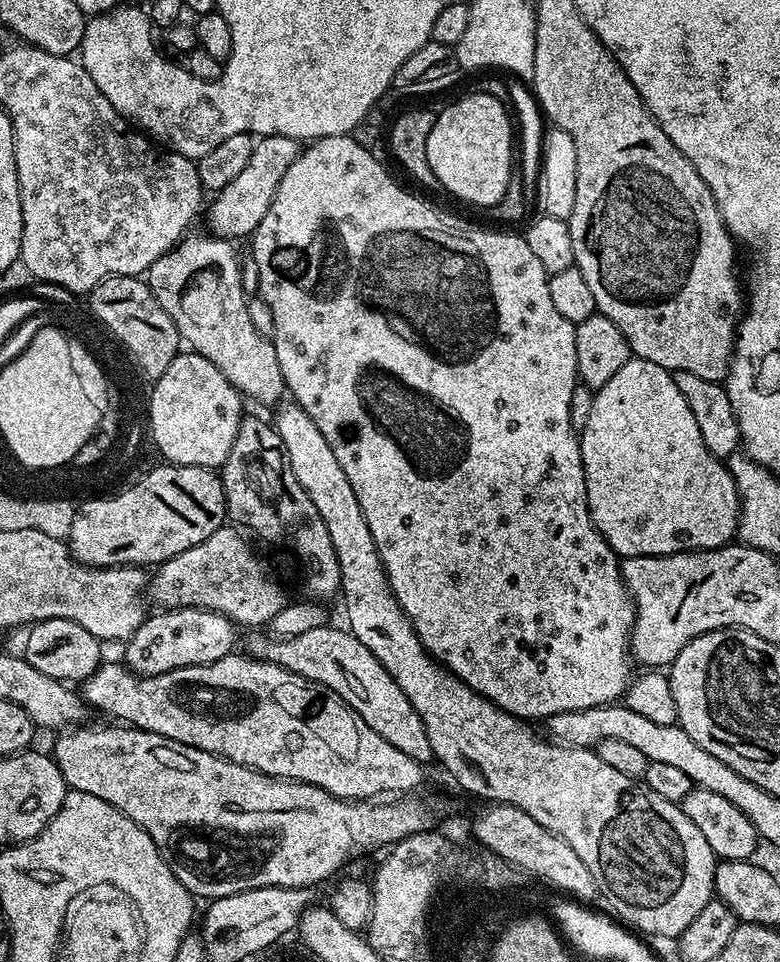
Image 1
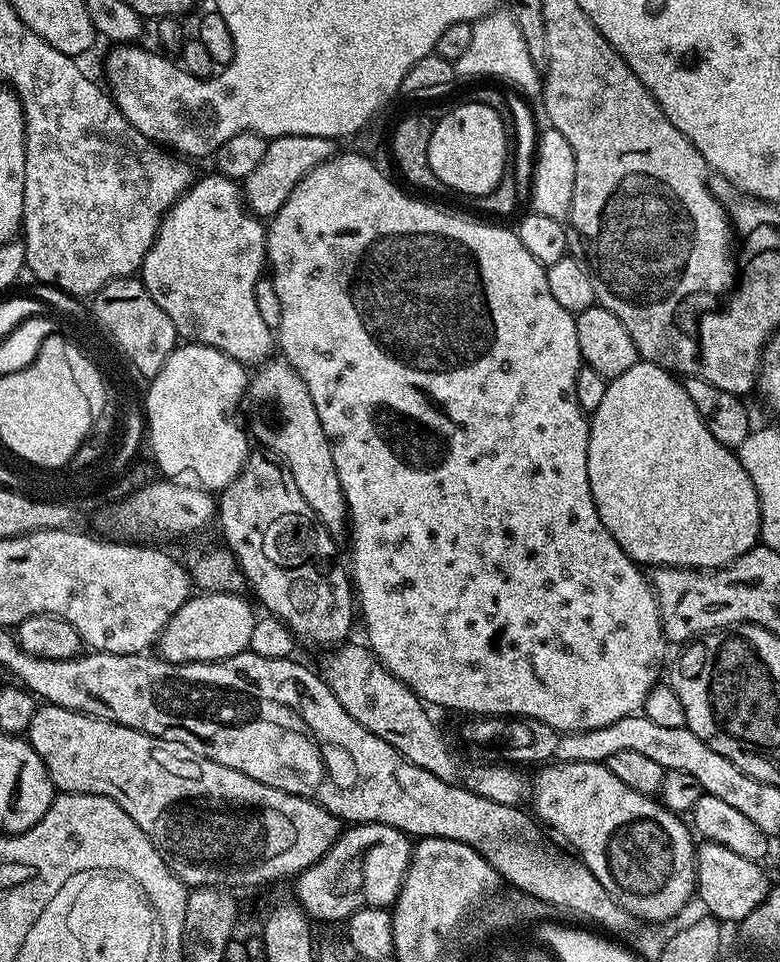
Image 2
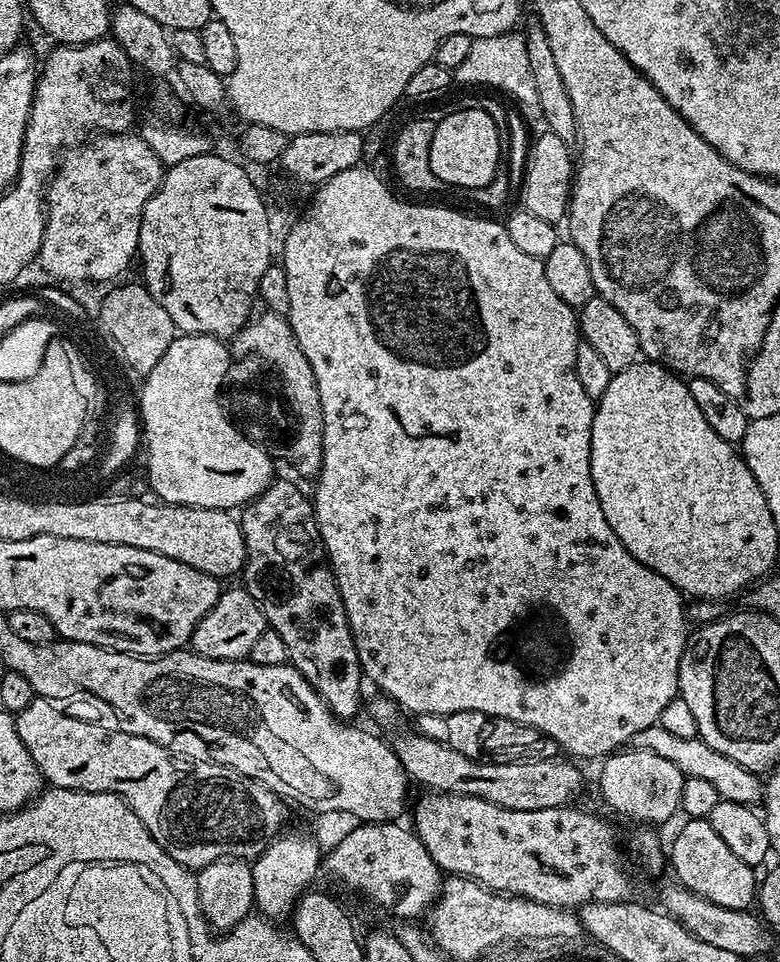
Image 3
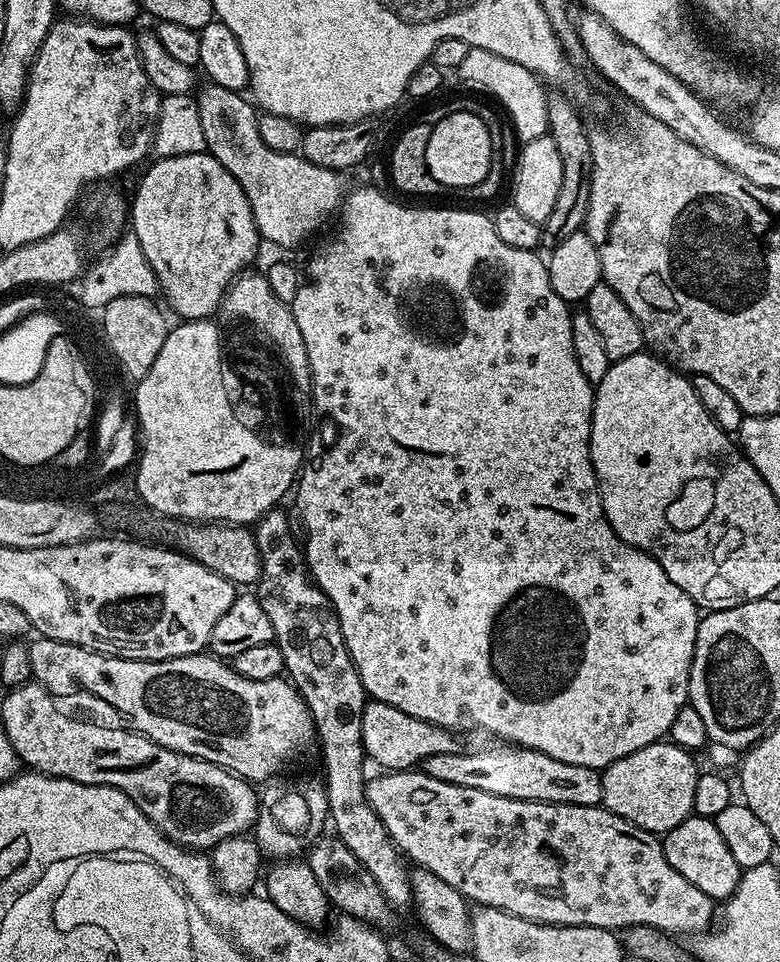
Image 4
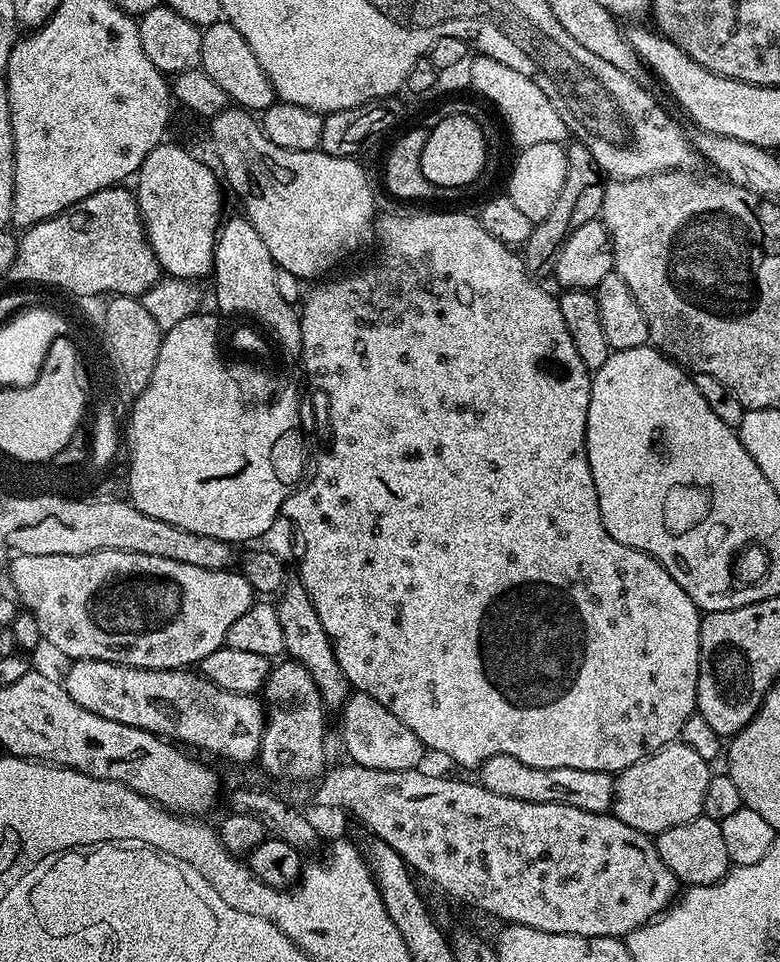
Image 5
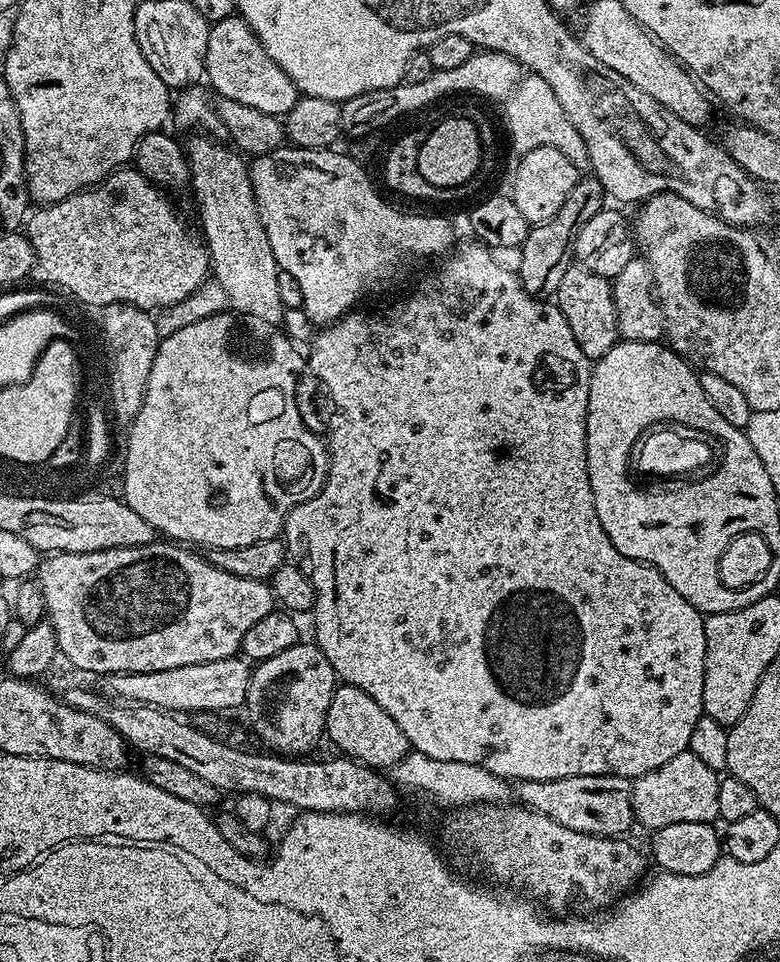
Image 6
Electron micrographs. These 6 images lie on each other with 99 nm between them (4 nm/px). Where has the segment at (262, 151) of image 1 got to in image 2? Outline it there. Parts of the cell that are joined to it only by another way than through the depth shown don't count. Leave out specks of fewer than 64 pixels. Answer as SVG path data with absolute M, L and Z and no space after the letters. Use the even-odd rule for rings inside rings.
M294 134L293 136L277 136L268 140L266 154L262 162L258 162L255 170L242 181L244 202L253 216L271 218L282 210L286 198L290 198L290 190L310 174L322 162L337 155L337 141L331 136L315 136L314 134Z

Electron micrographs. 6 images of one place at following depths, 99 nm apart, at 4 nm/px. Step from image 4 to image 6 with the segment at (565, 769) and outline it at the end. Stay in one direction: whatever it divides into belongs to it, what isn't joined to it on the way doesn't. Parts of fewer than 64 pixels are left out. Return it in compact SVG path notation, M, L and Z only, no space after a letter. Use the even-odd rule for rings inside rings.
M575 776L574 778L554 778L553 780L521 780L515 785L514 796L526 808L532 808L538 814L546 814L546 818L554 818L554 822L562 822L562 826L570 826L570 830L578 830L584 834L595 836L623 837L628 827L633 827L632 814L632 780L626 776Z

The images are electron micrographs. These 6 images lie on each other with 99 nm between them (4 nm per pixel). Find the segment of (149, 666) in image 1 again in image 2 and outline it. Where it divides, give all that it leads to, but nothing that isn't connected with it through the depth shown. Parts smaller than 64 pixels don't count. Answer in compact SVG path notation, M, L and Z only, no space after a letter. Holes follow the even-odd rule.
M204 592L189 596L162 630L158 641L160 659L172 664L209 664L247 652L258 616L252 613L251 606L242 597L234 592Z

